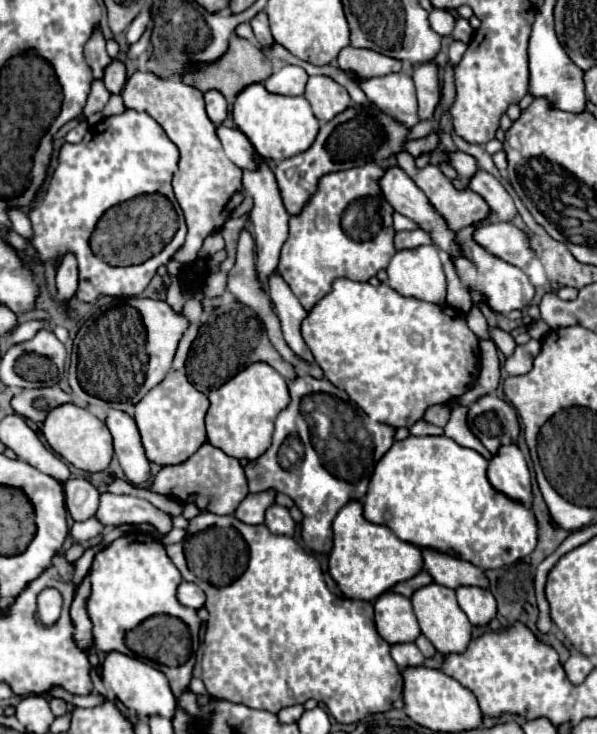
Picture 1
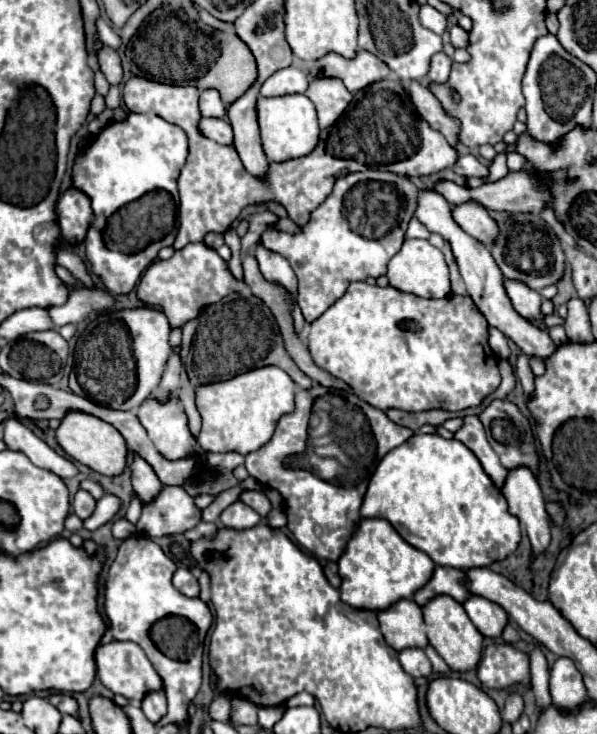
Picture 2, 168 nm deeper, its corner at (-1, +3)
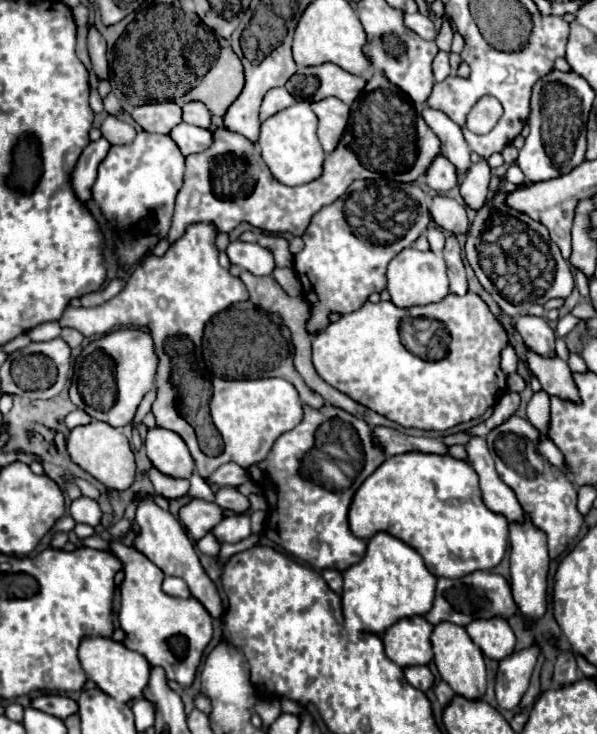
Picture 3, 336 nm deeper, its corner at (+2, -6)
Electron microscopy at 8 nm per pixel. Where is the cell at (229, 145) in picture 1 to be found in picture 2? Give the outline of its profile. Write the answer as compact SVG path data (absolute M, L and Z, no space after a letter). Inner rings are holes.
M202 119L200 131L220 145L234 145L234 131L224 119Z

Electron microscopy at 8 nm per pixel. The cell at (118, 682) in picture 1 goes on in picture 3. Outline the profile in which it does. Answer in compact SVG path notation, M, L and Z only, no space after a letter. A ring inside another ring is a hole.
M85 636L79 644L79 662L87 674L103 692L115 700L129 702L141 696L145 684L149 682L149 662L139 652L129 650L125 644L101 636Z

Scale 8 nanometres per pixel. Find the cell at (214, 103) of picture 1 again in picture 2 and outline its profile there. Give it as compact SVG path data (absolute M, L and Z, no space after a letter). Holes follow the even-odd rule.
M206 89L200 93L200 113L202 117L226 117L226 107L216 89Z

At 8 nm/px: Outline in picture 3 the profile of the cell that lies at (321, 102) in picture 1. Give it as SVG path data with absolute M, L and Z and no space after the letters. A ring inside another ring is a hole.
M325 98L317 104L311 104L313 112L319 118L319 140L325 154L331 154L341 136L345 134L347 120L349 120L349 106L337 98Z

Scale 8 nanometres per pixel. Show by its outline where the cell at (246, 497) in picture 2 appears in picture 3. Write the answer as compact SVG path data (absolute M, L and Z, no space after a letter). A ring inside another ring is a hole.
M219 488L215 494L215 504L235 514L243 514L249 508L249 500L237 488Z

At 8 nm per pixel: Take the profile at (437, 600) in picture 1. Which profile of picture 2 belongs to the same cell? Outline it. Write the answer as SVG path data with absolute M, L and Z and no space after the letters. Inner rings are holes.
M436 595L434 599L430 599L424 607L424 623L426 623L426 631L428 631L428 641L430 645L438 651L438 655L456 671L468 671L474 669L476 663L480 661L480 653L482 653L482 641L484 637L480 635L480 631L474 627L474 623L470 621L470 617L466 615L464 607L452 599L450 595Z

